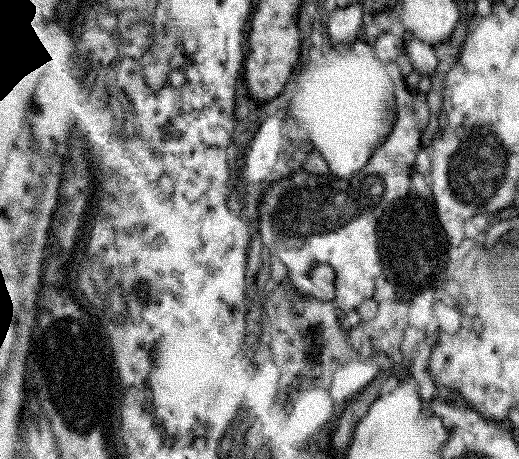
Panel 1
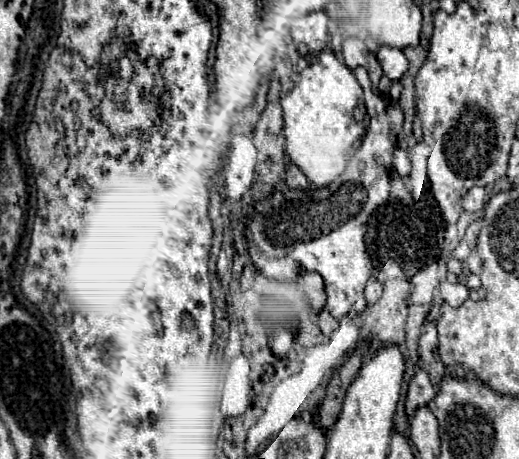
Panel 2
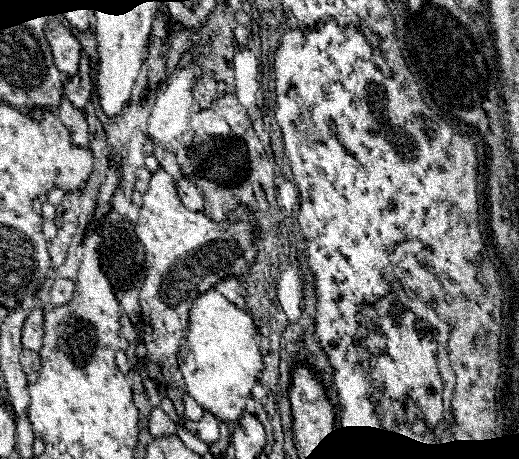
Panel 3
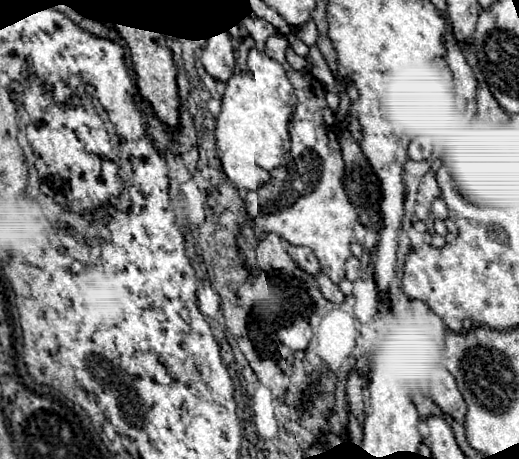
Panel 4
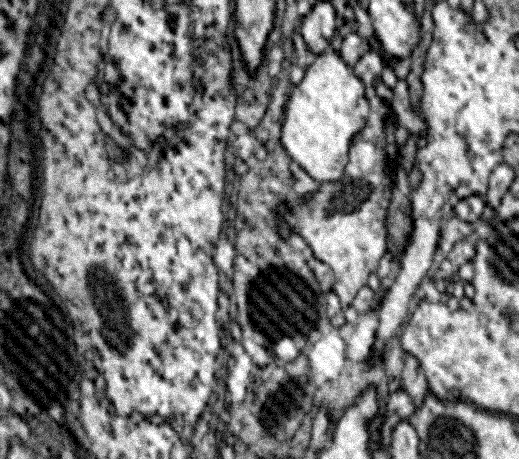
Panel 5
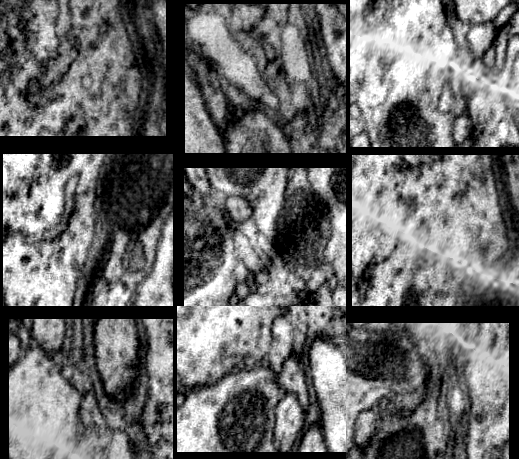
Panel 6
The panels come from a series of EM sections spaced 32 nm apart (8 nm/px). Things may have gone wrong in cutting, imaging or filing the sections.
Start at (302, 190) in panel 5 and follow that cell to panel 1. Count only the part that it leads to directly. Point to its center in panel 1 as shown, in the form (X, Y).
(314, 165)

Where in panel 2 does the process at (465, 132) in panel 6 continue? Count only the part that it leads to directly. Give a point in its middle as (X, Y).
(402, 165)

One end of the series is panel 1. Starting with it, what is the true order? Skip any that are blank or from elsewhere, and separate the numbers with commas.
1, 2, 6, 3, 4, 5

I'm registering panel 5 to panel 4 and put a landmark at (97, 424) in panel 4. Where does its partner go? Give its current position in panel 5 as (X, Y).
(78, 332)

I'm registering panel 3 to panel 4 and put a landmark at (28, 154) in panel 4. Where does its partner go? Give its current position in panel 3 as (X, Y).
(449, 365)

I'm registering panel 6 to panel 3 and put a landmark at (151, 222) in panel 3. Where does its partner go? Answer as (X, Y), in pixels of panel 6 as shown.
(339, 252)

